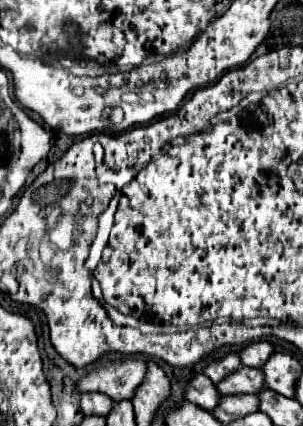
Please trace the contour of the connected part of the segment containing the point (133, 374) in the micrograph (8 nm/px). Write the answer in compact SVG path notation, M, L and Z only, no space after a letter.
M105 360L99 368L81 376L75 386L79 392L103 392L115 402L131 400L135 388L145 376L147 364L143 360Z

